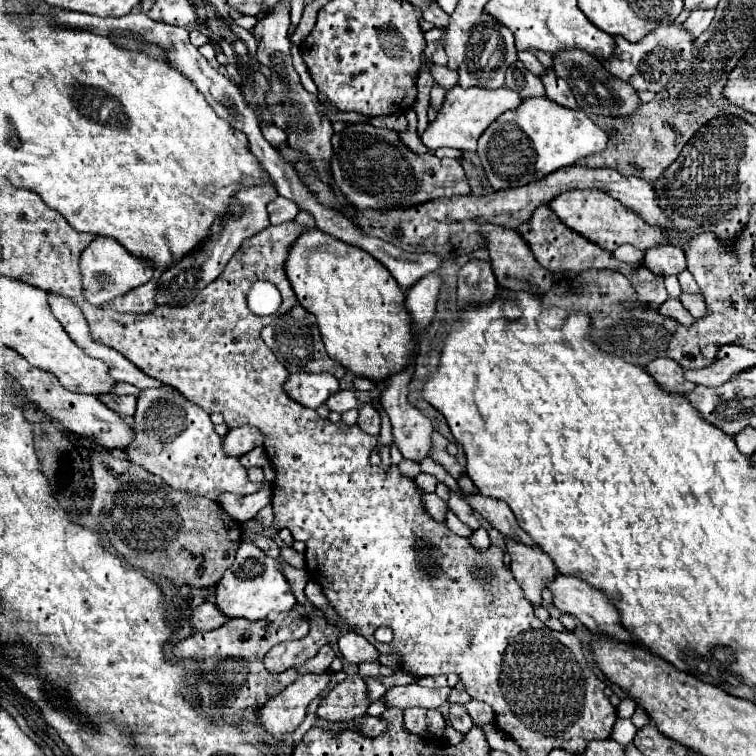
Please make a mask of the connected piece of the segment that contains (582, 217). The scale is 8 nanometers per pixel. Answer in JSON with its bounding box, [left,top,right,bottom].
[547,189,667,251]

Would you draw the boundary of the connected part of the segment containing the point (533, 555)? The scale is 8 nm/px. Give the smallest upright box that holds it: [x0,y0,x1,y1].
[507,539,557,607]

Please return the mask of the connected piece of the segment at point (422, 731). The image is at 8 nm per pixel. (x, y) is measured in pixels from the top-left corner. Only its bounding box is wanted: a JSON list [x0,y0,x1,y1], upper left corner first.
[403,709,445,739]

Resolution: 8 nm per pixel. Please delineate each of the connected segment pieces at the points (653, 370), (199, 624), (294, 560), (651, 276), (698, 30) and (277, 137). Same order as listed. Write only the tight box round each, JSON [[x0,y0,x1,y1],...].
[[647,357,697,393],[191,603,229,631],[273,535,305,569],[629,265,667,305],[683,9,715,37],[261,125,287,147]]

